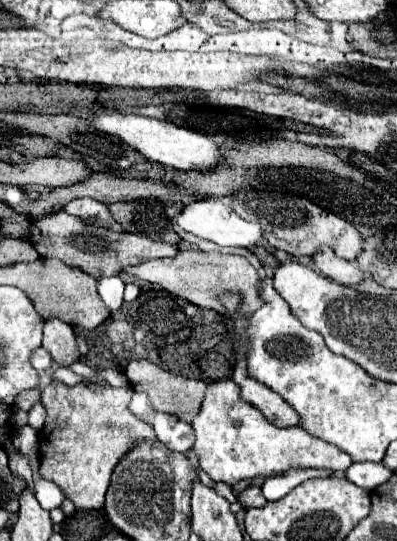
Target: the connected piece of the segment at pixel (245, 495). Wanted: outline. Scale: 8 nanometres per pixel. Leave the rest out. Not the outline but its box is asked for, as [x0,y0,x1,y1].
[236,486,266,508]

